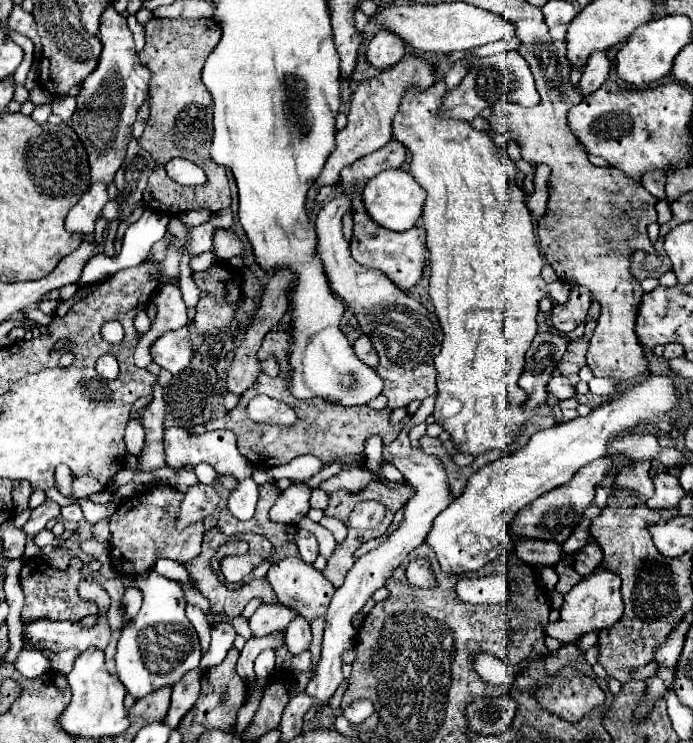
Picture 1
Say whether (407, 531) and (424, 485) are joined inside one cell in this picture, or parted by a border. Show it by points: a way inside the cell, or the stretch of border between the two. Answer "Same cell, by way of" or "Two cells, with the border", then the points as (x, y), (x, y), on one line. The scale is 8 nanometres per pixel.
Same cell, by way of (419, 508)

